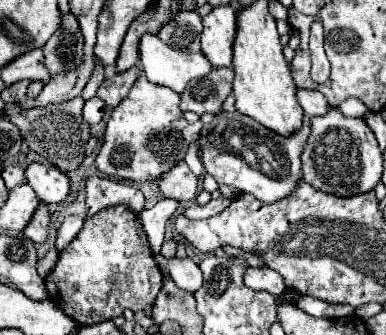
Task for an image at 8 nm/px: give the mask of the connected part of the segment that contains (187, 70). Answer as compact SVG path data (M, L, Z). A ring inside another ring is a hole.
M152 33L140 37L140 67L148 81L170 87L176 93L184 93L188 81L212 71L204 55L174 51Z

